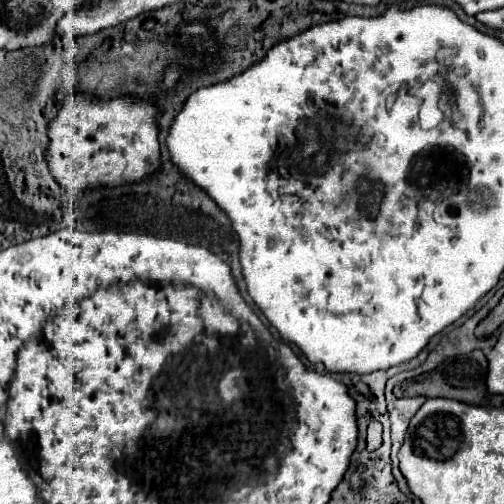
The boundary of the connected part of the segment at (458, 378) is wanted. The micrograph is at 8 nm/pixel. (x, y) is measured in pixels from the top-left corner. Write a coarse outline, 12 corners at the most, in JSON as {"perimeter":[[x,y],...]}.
{"perimeter":[[482,350],[442,362],[396,396],[484,404]]}

